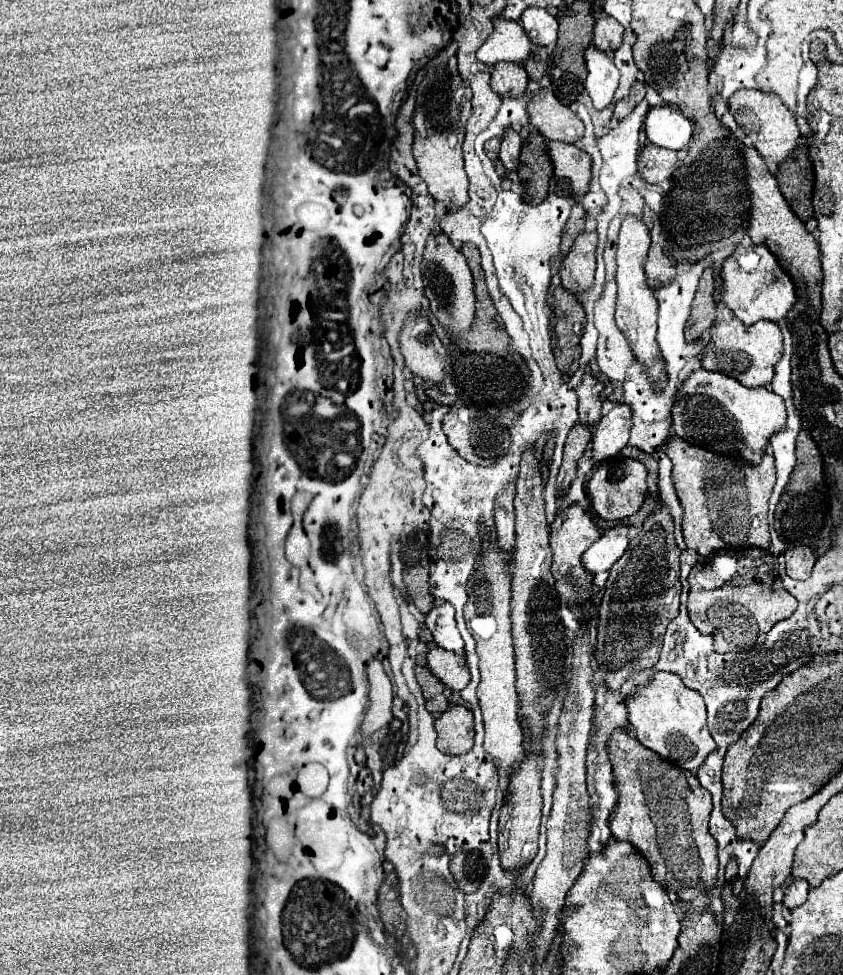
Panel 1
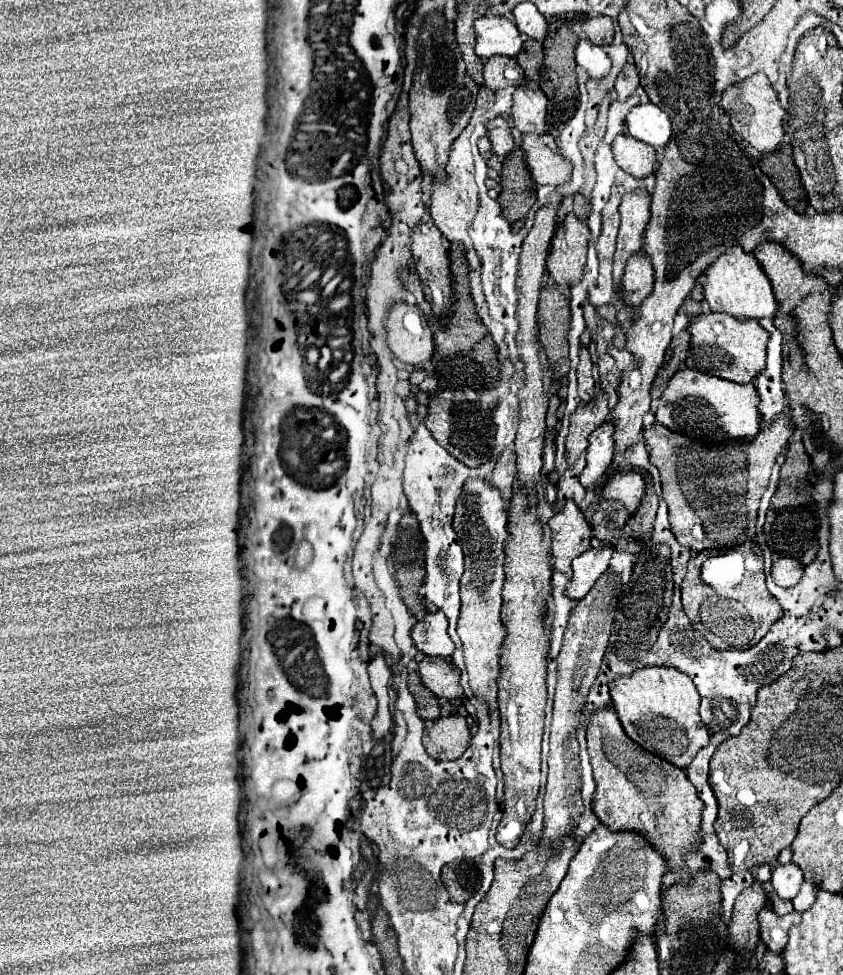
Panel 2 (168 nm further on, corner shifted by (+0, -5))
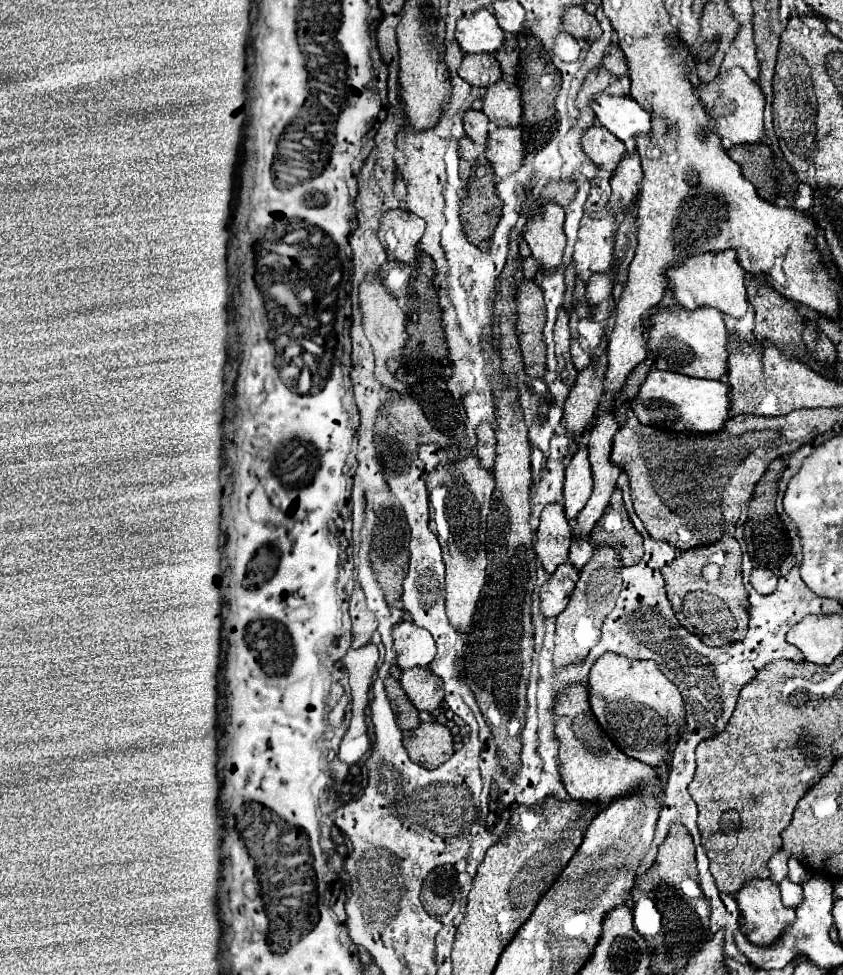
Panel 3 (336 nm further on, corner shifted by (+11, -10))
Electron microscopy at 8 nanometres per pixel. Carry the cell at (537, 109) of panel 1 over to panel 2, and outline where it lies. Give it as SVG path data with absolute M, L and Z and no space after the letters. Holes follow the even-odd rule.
M524 81L512 95L512 123L520 133L548 133L546 95L536 81Z

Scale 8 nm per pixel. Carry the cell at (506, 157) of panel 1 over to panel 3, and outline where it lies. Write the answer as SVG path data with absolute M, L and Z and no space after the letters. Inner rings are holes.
M469 110L465 114L465 132L467 136L477 144L477 146L485 146L487 138L489 138L489 118L483 112L477 110Z

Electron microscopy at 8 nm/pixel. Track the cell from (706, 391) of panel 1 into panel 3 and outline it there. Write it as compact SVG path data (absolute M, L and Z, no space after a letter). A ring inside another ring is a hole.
M651 370L647 380L641 384L641 390L635 400L631 400L631 408L641 424L655 426L661 430L675 432L719 432L725 428L725 422L731 414L729 386L719 380L703 380L689 378L677 372L661 372Z

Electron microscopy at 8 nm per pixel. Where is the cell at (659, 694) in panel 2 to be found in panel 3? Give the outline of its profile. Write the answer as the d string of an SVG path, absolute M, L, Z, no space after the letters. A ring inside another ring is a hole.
M603 654L589 672L589 702L607 736L631 758L665 770L673 748L687 730L685 704L677 686L661 674L653 660L631 660Z

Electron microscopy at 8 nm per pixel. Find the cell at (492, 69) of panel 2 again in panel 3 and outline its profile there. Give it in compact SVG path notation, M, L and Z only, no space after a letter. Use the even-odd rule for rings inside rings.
M465 54L459 76L471 86L493 86L501 80L501 68L493 54Z

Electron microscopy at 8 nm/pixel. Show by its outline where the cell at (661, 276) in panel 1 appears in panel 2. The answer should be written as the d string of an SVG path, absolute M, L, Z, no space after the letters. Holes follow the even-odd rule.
M642 251L632 255L626 261L622 283L620 283L620 297L624 297L628 307L638 307L644 301L644 297L652 291L652 285L654 285L652 275L654 275L654 269L648 257L642 255Z

